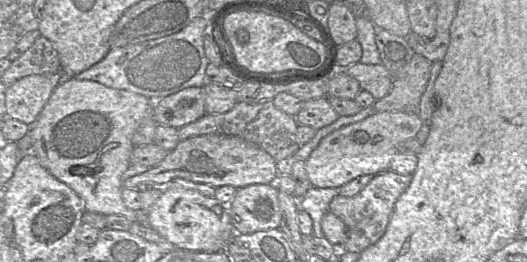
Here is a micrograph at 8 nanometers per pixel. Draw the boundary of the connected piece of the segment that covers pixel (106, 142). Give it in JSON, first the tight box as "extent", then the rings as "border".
{"extent":[29,77,153,223],"border":[[[71,77],[62,80],[34,123],[29,126],[32,139],[32,153],[40,163],[58,180],[68,185],[83,200],[85,210],[103,215],[123,215],[132,222],[147,223],[144,211],[128,208],[122,199],[124,172],[130,166],[133,150],[132,136],[146,116],[152,116],[153,103],[145,96],[123,89],[107,87],[92,80],[78,80]]]}

